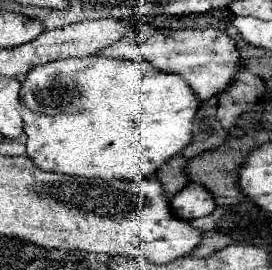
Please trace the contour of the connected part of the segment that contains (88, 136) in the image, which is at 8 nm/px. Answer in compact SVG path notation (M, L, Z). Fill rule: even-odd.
M68 58L68 60L56 60L50 64L36 66L28 72L28 78L22 84L20 90L21 105L29 114L22 116L23 130L28 134L26 150L28 156L46 172L62 172L70 176L86 176L86 178L102 178L102 180L140 180L154 174L162 164L166 164L170 158L174 158L180 150L184 150L192 142L192 122L196 116L196 110L200 108L200 100L196 98L194 90L176 74L160 72L156 66L148 62L136 62L136 60L114 60L114 58Z

